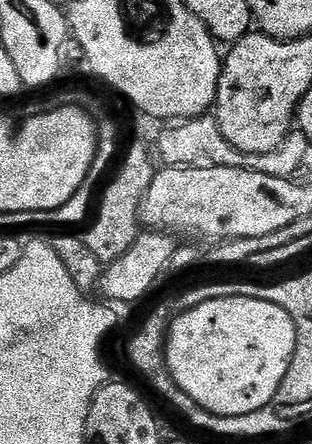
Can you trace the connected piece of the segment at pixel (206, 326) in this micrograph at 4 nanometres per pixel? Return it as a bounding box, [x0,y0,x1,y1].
[164,297,296,417]

